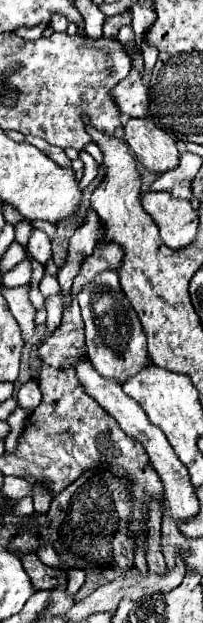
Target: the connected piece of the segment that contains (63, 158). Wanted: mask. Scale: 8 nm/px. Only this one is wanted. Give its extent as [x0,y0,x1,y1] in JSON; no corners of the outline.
[24,136,70,168]

